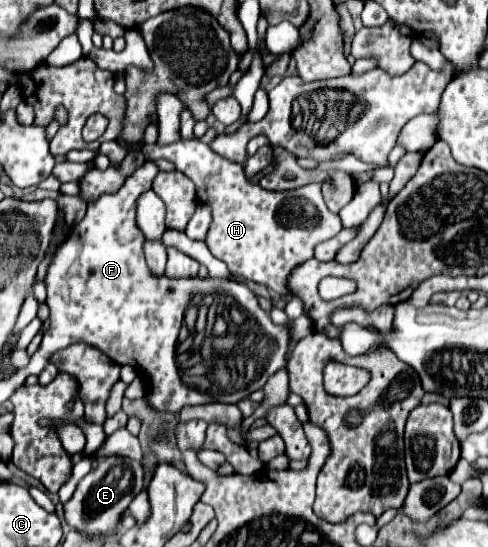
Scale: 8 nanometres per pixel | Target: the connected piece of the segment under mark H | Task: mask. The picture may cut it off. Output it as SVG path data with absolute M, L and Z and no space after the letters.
M192 138L168 146L144 144L144 156L150 160L166 158L176 164L176 170L186 174L196 184L198 202L212 206L212 224L206 236L210 252L228 264L234 276L268 286L278 294L288 294L286 278L290 270L312 258L314 248L334 238L342 230L338 214L330 212L322 198L322 184L306 184L286 192L270 192L260 184L248 182L244 166L222 160L208 144Z

